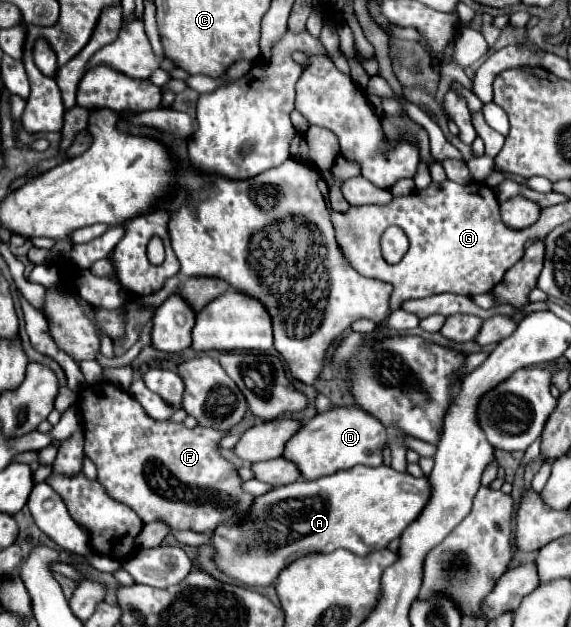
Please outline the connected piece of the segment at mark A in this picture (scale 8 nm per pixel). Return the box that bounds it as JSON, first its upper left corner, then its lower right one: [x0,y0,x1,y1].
[213,465,431,587]

